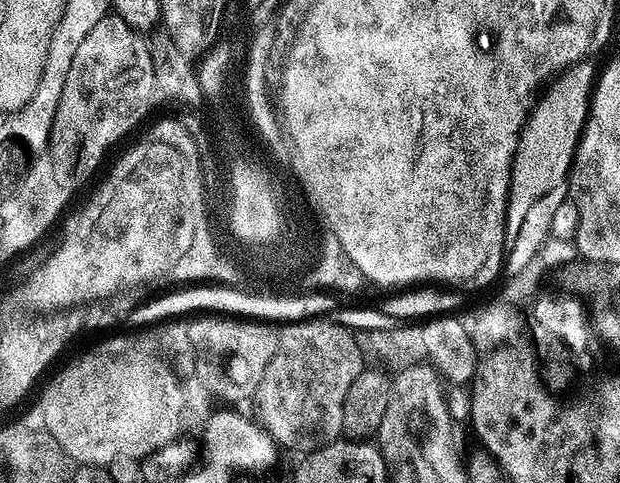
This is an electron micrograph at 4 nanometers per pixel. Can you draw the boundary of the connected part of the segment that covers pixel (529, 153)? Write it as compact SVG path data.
M583 59L557 76L537 100L522 128L511 167L509 197L506 203L505 248L511 248L520 238L520 226L534 201L555 186L567 182L569 178L570 166L585 127L596 82L596 67L594 71L591 63L591 60Z

